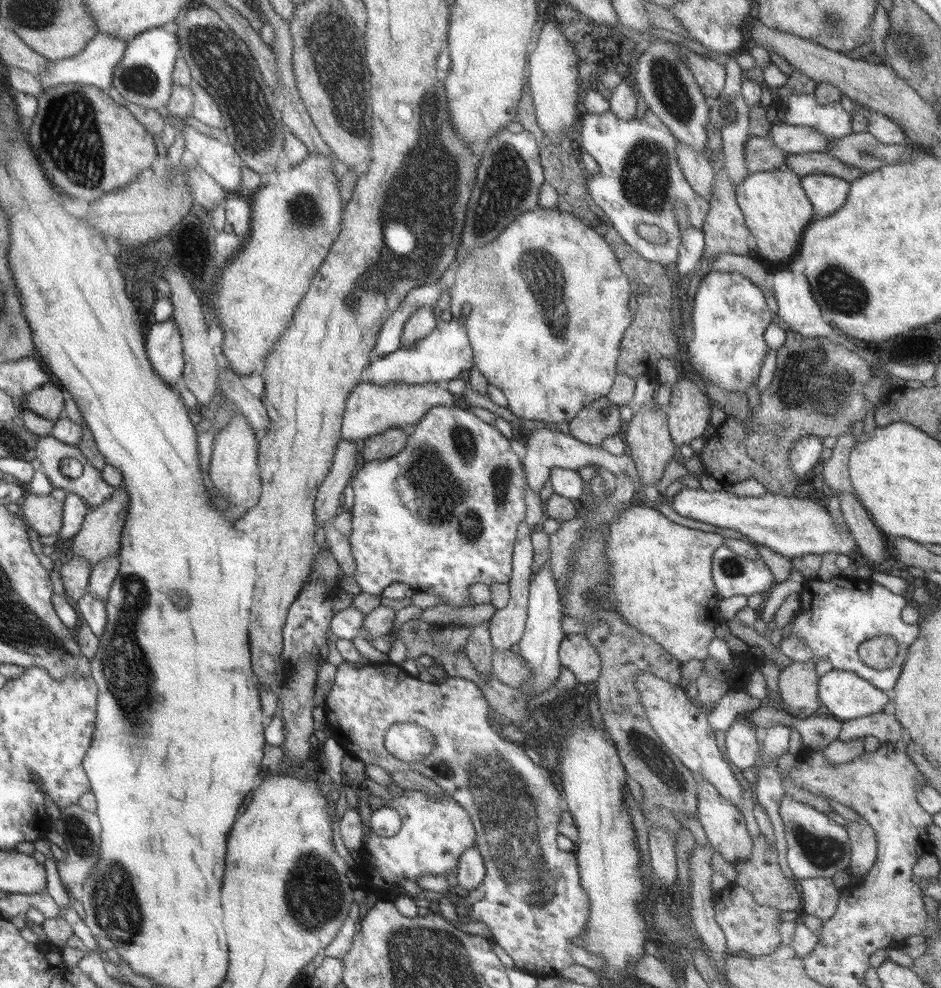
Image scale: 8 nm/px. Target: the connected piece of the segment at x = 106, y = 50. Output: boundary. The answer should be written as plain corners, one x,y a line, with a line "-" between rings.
98,33
89,40
89,43
85,46
85,50
79,52
76,56
56,61
49,60
46,69
37,78
38,82
40,82
42,90
61,84
78,83
91,85
106,92
111,87
111,78
116,66
118,66
118,63
124,56
126,45
127,42
121,38

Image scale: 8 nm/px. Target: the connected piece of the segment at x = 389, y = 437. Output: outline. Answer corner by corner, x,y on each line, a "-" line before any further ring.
414,425
396,427
380,434
366,437
364,439
364,448
362,448
362,458
365,461
392,458
404,448
409,431
413,430
413,428

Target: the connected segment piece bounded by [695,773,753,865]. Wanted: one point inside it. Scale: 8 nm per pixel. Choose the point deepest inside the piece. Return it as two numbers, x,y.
725,826

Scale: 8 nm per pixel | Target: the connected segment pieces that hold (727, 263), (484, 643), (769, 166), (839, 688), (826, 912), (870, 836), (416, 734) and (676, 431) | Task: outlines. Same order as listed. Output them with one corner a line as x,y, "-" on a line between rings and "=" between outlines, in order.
723,252
715,256
710,271
716,272
738,272
745,276
750,282
753,282
765,294
774,294
774,290
770,285
770,274
766,272
766,268
754,260
756,256
741,255
=
490,621
472,628
469,642
465,647
466,656
473,662
480,676
494,675
491,669
494,648
489,634
=
749,135
744,147
746,152
743,155
743,162
748,175
782,168
788,156
788,153
784,153
772,143
772,139
766,137
=
832,669
819,677
818,685
818,697
823,712
841,721
870,716
890,708
886,694
870,684
870,681
864,680
854,672
=
832,877
799,879
797,886
803,902
799,911
802,915
812,914
821,920
835,915
842,889
836,888
=
858,814
856,821
848,821
845,826
850,838
851,859
848,866
852,875
865,875
877,859
877,839
869,822
=
396,723
385,735
386,748
402,762
420,762
435,750
435,736
421,724
=
688,377
673,384
671,399
665,409
669,434
676,446
689,445
706,432
712,400

